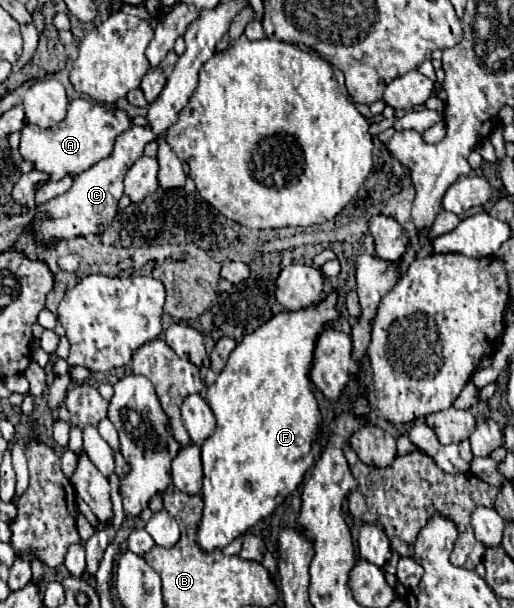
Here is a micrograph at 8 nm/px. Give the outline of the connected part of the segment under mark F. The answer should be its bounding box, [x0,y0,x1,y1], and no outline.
[196,295,338,553]

